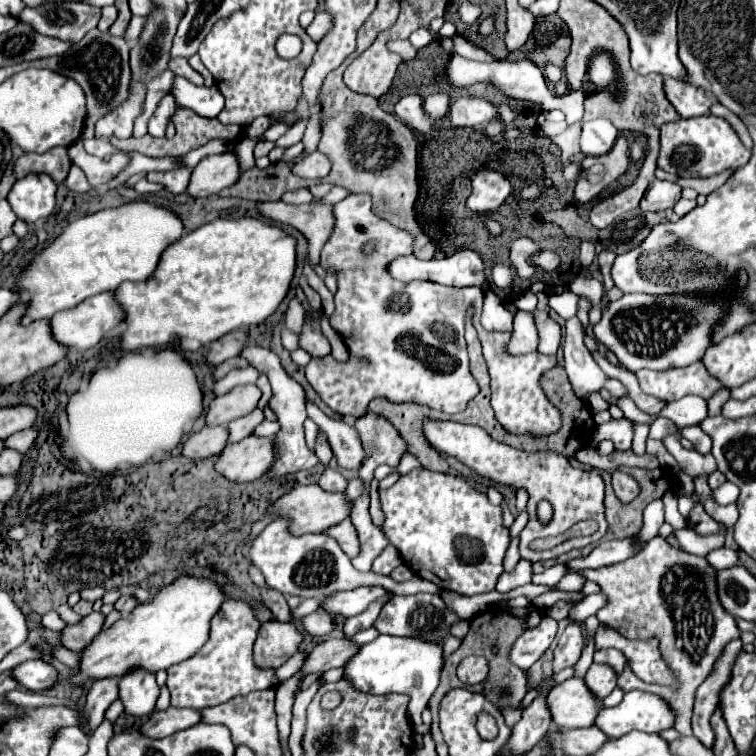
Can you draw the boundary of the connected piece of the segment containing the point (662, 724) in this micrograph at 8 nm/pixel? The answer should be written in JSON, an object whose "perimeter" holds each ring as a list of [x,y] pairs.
{"perimeter":[[[633,690],[627,692],[621,704],[613,708],[601,708],[595,726],[603,728],[607,736],[619,738],[633,730],[661,732],[675,726],[675,710],[657,694]]]}

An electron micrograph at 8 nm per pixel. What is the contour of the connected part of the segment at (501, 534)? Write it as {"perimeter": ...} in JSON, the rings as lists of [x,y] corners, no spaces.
{"perimeter":[[[417,468],[401,476],[395,486],[379,490],[379,500],[385,514],[381,530],[417,576],[465,596],[495,590],[503,574],[509,528],[503,526],[501,508],[493,506],[485,492],[461,476]]]}

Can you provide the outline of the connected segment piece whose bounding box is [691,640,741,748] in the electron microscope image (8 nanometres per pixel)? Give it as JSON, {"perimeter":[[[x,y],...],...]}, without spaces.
{"perimeter":[[[733,640],[725,646],[727,656],[723,656],[723,664],[715,664],[715,676],[709,676],[695,692],[695,704],[693,704],[693,734],[699,738],[707,748],[713,744],[713,732],[709,726],[709,718],[717,708],[719,702],[719,688],[723,688],[723,680],[727,680],[727,668],[731,668],[731,656],[739,652],[741,640]]]}

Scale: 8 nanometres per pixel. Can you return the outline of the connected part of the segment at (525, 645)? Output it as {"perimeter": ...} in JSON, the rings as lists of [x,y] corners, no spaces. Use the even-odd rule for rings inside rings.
{"perimeter":[[[543,616],[539,626],[525,630],[515,640],[507,658],[521,670],[529,670],[539,660],[539,656],[549,648],[555,634],[557,634],[557,622],[549,616]]]}

